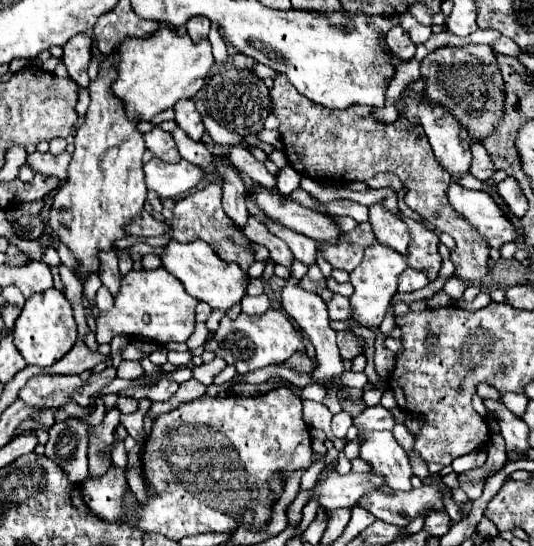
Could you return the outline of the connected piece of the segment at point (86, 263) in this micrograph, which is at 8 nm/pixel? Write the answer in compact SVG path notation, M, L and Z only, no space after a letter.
M100 71L88 85L90 107L84 123L76 131L76 149L68 165L70 177L58 189L50 207L50 227L80 261L82 279L86 279L90 271L98 271L98 251L110 251L116 239L128 237L124 225L142 211L148 191L142 173L146 145L138 131L140 119L128 119L128 115L124 115L120 99L112 95L112 79L116 79L112 71Z

